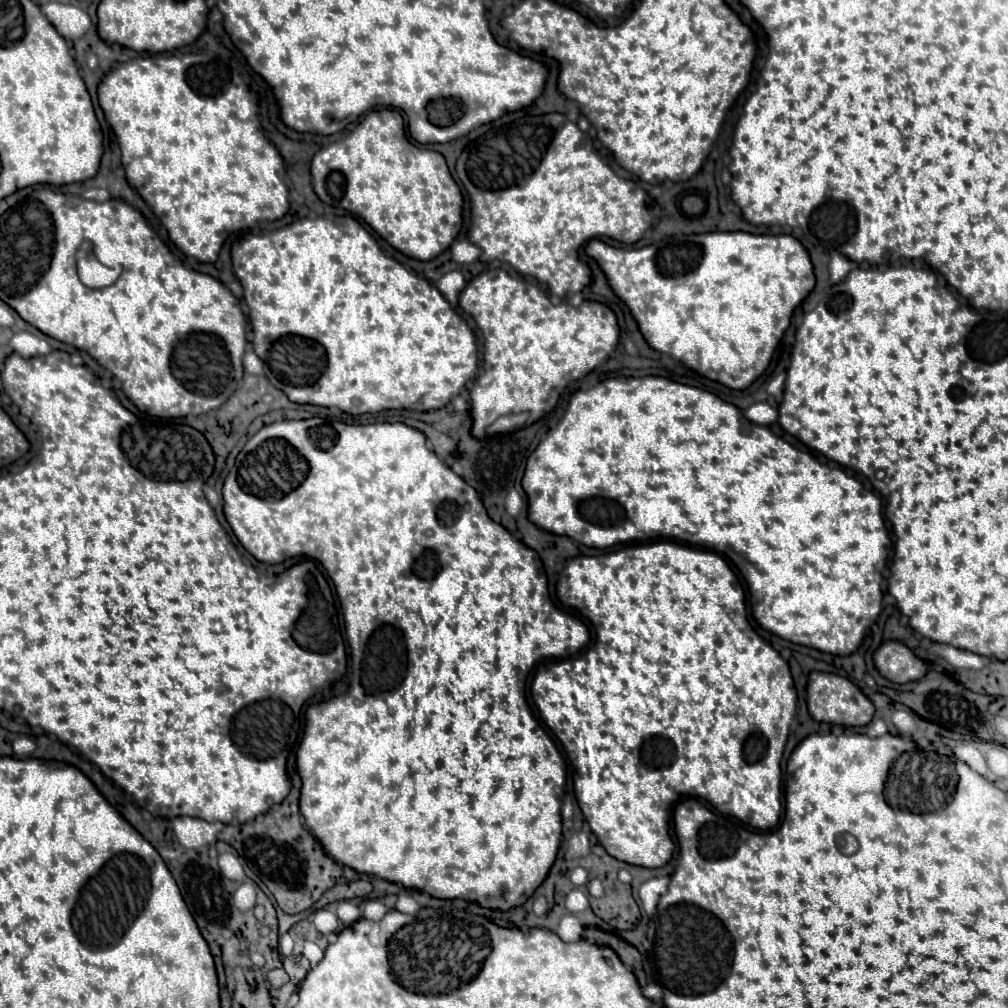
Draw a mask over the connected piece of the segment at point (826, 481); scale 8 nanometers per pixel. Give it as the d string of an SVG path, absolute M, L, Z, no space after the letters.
M646 376L646 378L608 378L602 384L580 390L570 398L570 404L564 412L564 418L558 426L548 434L546 440L538 444L538 448L526 460L526 472L522 478L522 488L528 496L528 520L538 528L548 530L558 536L568 536L590 548L610 548L622 542L648 542L648 540L680 540L684 544L696 548L712 548L720 556L728 558L744 576L750 590L752 616L756 622L768 632L802 646L810 646L828 654L852 654L870 624L882 610L882 570L886 566L890 538L882 518L882 502L872 492L866 490L862 482L852 478L844 468L834 464L820 464L810 452L794 448L780 436L774 436L766 426L752 424L744 418L744 414L722 402L718 396L698 390L692 386L684 386L672 382L668 378Z

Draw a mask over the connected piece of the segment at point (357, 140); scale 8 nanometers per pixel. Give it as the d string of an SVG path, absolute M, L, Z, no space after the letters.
M388 108L366 114L346 140L336 142L333 135L320 136L326 138L321 144L330 146L312 158L312 186L324 204L340 206L360 216L392 248L416 260L432 260L456 238L462 226L464 200L444 156L418 148L404 136L400 112Z

